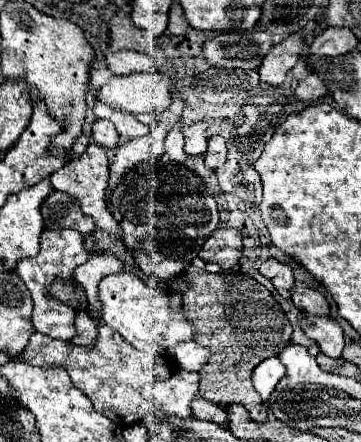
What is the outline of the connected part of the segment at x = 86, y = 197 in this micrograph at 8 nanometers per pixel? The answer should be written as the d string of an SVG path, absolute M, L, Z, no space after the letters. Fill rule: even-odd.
M89 145L81 157L77 157L75 161L71 161L69 165L65 165L65 167L62 167L50 176L54 190L67 193L73 199L77 199L79 205L81 205L81 211L95 221L97 229L107 231L107 235L111 235L111 237L119 237L121 239L123 231L119 229L119 223L107 211L107 199L105 199L107 179L109 179L107 151L103 147L99 147L99 145Z

